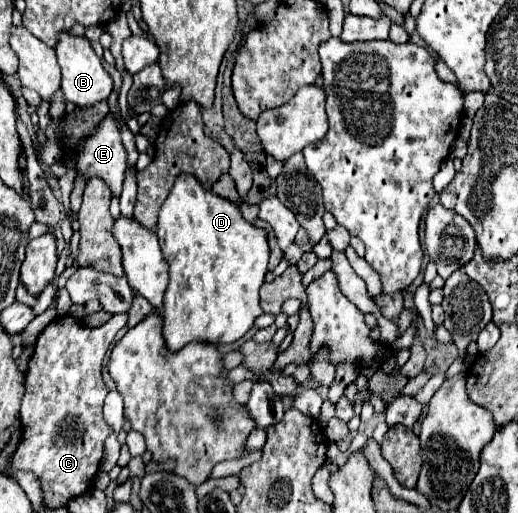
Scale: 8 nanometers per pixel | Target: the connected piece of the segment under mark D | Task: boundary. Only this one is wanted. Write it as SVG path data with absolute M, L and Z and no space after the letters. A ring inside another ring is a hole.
M182 173L178 181L174 181L174 187L164 201L156 225L156 233L160 239L160 247L164 251L164 257L170 265L170 281L168 289L164 293L164 339L170 351L182 349L190 341L202 341L202 343L234 343L238 341L254 323L258 315L262 315L258 289L264 283L264 275L268 271L268 237L266 231L260 227L254 227L242 217L242 211L238 203L232 203L210 189L202 189L200 181L196 177L190 177L190 173Z

